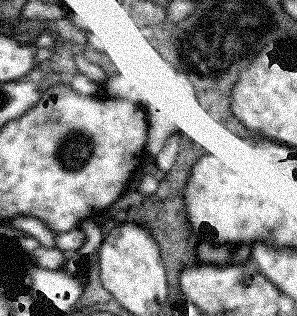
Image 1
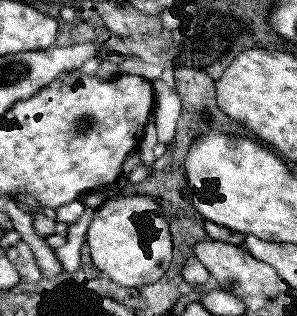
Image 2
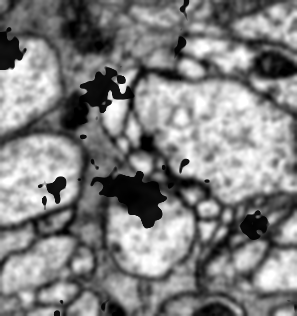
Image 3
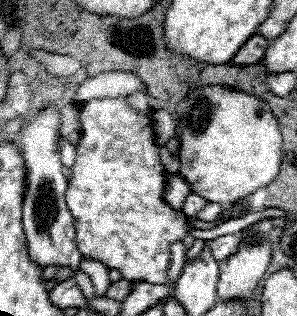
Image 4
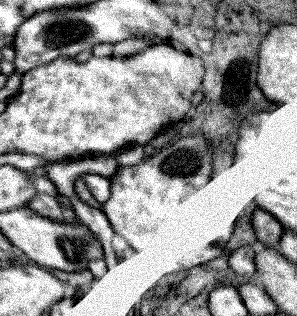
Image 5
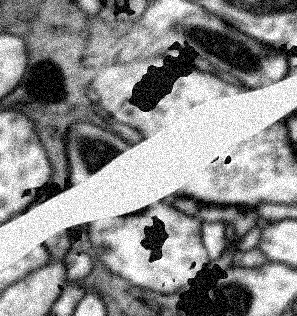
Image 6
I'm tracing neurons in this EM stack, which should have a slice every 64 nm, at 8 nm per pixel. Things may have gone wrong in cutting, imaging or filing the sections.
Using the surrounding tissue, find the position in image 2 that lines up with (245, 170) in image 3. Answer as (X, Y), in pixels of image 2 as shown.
(34, 178)

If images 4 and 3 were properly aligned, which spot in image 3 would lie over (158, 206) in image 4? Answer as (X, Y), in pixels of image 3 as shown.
(217, 179)

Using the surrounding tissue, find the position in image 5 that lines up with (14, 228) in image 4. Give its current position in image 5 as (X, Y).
(29, 4)

